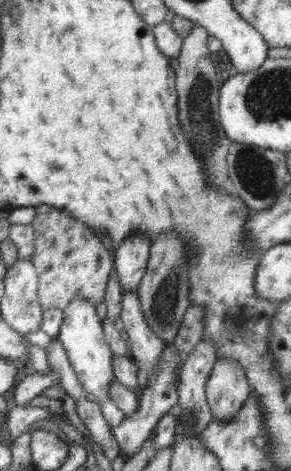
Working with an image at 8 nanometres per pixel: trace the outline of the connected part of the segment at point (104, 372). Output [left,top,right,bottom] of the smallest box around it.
[59,297,124,427]

